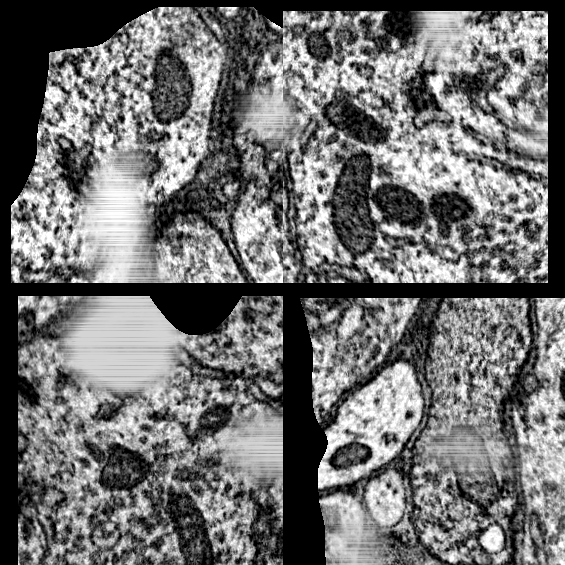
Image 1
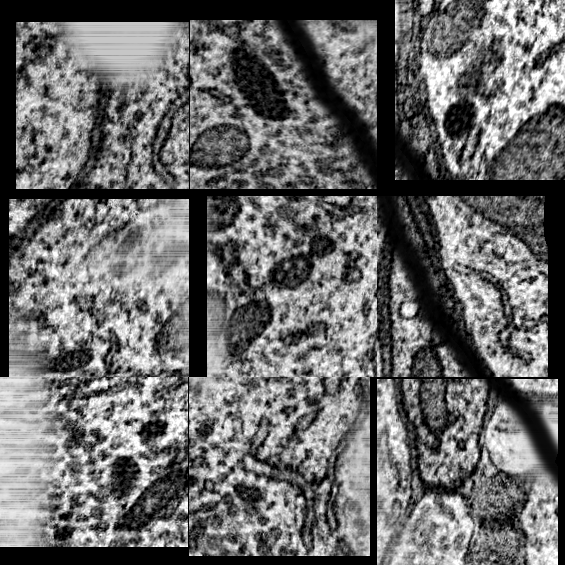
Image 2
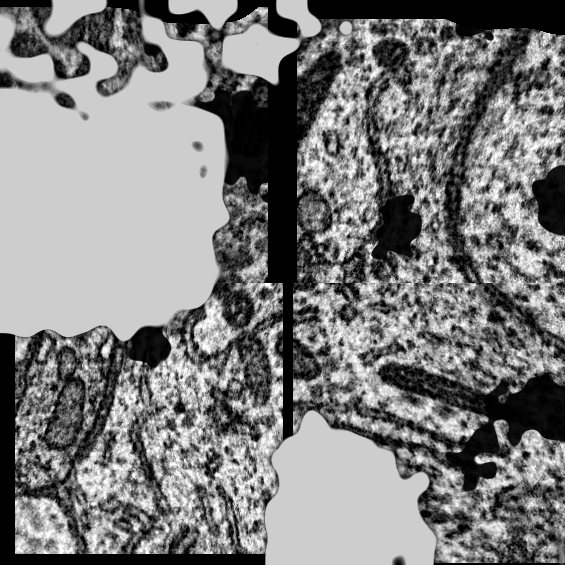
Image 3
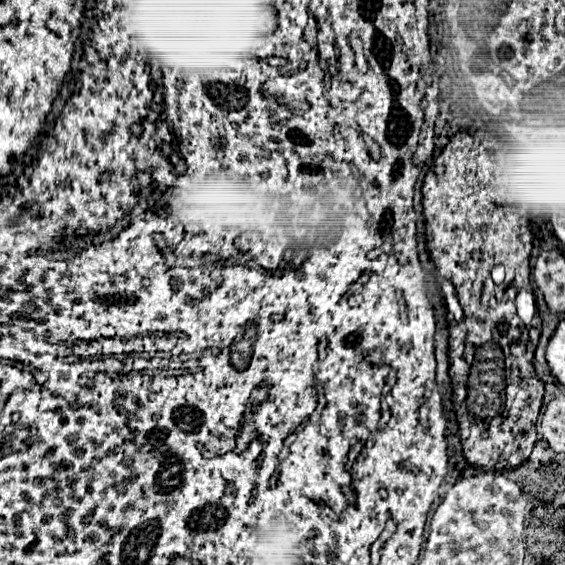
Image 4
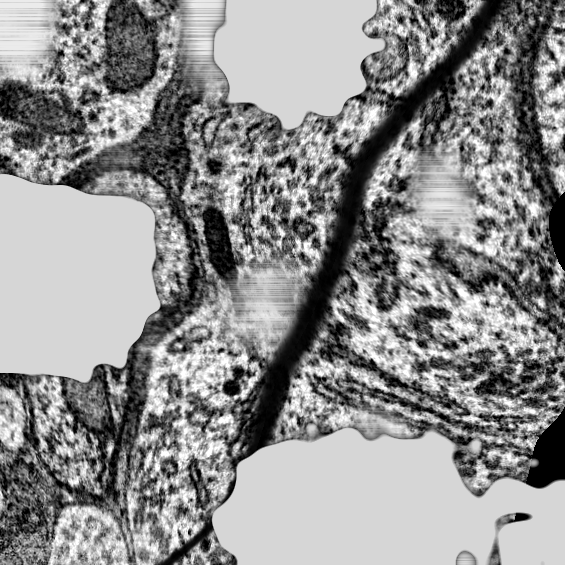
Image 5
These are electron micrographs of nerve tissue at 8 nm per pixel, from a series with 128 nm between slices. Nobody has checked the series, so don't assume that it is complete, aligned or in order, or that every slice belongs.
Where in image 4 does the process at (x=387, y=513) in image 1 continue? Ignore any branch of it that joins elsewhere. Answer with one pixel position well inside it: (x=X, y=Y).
(x=564, y=421)

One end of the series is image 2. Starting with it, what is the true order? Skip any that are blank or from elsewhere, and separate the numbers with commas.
2, 3, 4, 5, 1

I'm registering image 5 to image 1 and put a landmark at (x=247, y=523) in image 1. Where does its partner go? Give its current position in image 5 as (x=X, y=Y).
(x=401, y=222)

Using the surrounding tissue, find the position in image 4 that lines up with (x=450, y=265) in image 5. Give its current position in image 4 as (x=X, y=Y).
(x=107, y=209)

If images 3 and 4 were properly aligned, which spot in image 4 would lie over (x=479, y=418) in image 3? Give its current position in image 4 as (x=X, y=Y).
(x=52, y=313)

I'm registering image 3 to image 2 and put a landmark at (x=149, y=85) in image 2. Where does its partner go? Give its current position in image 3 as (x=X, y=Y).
(x=400, y=133)

